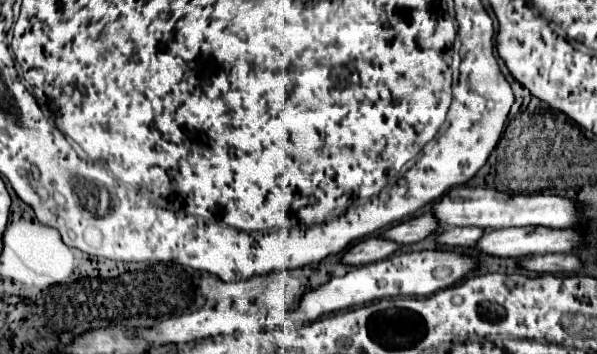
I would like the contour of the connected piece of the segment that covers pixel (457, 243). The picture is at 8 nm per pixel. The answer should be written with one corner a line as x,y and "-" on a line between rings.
452,227
452,229
444,231
438,237
438,241
446,243
450,247
474,247
484,233
486,231
480,227

